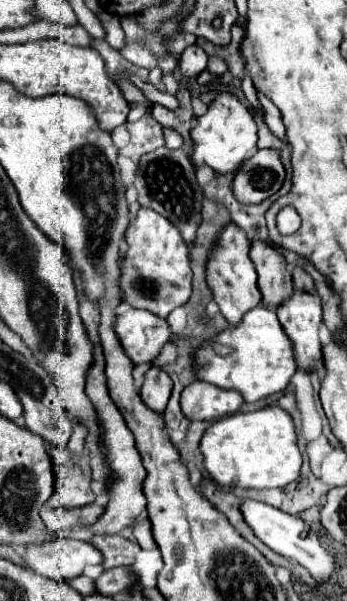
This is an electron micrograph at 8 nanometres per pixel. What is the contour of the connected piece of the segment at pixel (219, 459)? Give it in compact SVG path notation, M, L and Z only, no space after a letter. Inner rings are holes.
M265 407L251 413L235 413L215 421L201 437L203 467L221 487L269 489L283 487L299 477L301 453L291 415L279 407Z

